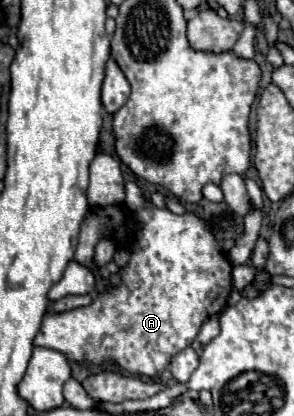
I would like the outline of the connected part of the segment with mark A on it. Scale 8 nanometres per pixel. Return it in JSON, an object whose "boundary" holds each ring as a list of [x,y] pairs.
{"boundary":[[[126,182],[124,204],[136,212],[142,228],[136,232],[136,242],[132,244],[132,256],[124,270],[120,270],[120,288],[108,286],[106,294],[98,294],[90,306],[74,308],[66,312],[48,312],[42,320],[40,332],[36,336],[36,346],[52,348],[64,352],[72,362],[92,362],[102,364],[104,360],[114,360],[130,374],[142,374],[146,378],[156,378],[168,368],[170,358],[182,348],[190,346],[200,330],[200,326],[214,314],[218,314],[232,290],[232,266],[224,252],[218,250],[218,242],[200,224],[200,218],[192,212],[184,216],[172,214],[168,208],[156,208],[146,200],[134,182]]]}

